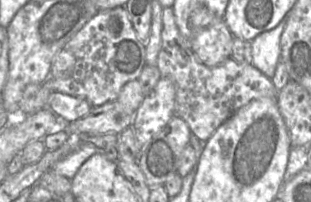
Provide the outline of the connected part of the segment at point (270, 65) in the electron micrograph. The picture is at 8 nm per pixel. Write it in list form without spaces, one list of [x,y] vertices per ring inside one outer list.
[[[285,16],[275,28],[259,34],[250,42],[252,65],[270,79],[281,60],[281,36],[286,22]]]

